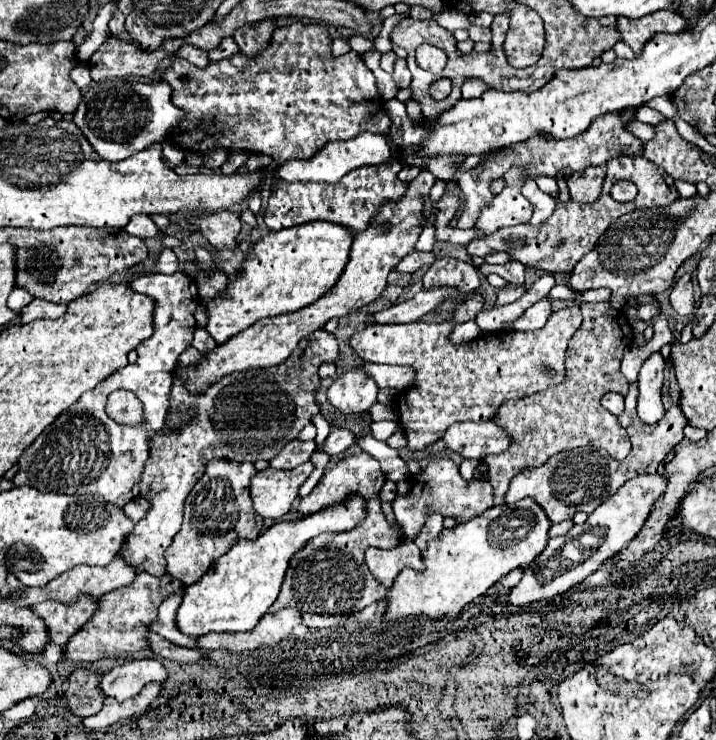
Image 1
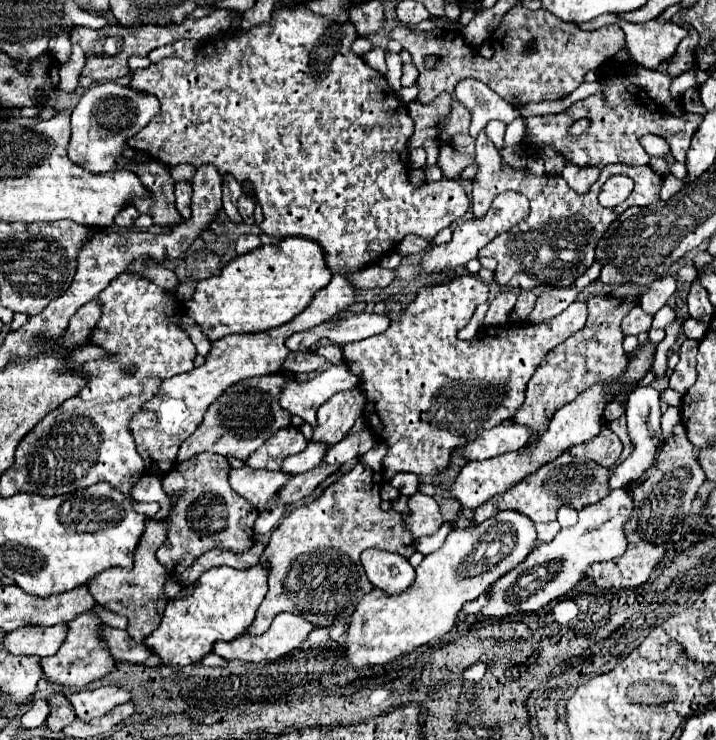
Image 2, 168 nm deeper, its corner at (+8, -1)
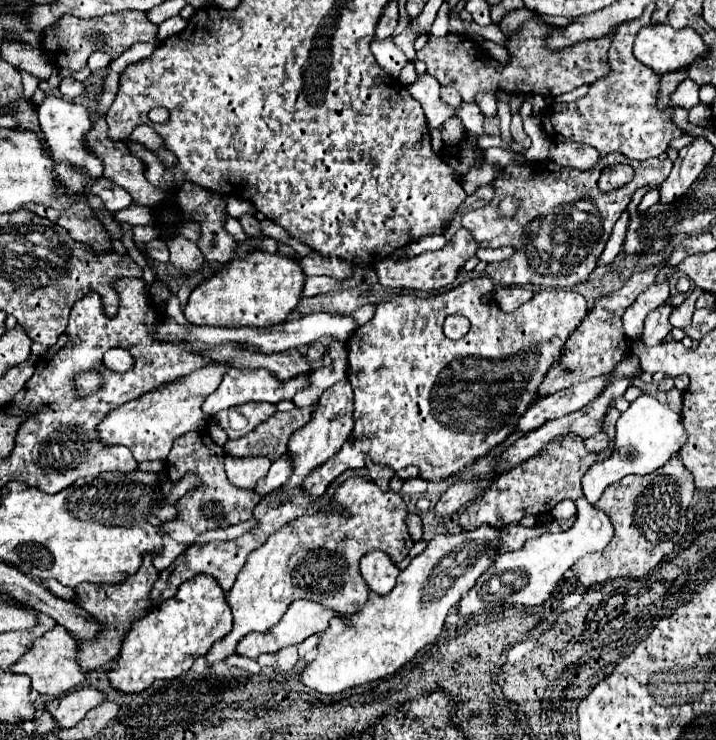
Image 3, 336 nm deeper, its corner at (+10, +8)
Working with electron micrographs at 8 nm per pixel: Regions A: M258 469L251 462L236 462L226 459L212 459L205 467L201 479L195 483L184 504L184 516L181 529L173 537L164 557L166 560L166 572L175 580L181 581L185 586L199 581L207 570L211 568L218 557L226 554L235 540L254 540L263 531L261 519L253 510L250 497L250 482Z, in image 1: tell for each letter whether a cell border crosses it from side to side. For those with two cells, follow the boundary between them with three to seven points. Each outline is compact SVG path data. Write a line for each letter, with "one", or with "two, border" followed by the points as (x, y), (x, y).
A: one

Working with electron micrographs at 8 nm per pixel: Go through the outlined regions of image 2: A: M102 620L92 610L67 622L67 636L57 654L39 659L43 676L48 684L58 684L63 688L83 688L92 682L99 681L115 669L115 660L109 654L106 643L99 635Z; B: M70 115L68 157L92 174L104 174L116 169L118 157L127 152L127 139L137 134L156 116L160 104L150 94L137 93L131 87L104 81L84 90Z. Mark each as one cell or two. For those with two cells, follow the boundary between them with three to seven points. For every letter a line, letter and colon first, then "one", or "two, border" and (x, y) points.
A: one
B: one

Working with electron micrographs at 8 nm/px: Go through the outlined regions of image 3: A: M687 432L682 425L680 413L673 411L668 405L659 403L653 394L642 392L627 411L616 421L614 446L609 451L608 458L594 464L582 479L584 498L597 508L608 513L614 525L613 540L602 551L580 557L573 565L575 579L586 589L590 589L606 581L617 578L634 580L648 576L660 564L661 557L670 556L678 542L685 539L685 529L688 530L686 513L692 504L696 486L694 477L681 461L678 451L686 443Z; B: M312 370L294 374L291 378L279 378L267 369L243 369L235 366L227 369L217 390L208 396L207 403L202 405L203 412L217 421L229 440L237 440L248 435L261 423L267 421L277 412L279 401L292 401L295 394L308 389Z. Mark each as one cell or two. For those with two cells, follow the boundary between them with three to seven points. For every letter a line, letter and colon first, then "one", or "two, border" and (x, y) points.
A: two, border (677, 454), (674, 453), (661, 466), (648, 473), (623, 476), (611, 484), (595, 504)
B: two, border (275, 404), (268, 401), (246, 401), (219, 410), (211, 417)

